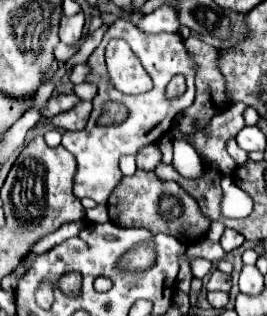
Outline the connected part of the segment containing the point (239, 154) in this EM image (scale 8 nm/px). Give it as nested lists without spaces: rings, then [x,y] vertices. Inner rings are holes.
[[[232,139],[232,141],[228,141],[228,153],[230,153],[230,157],[238,163],[238,165],[242,165],[242,163],[246,163],[248,161],[248,153],[244,151],[244,149],[240,149],[238,147],[238,143]]]

